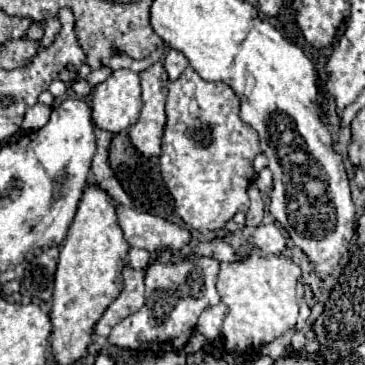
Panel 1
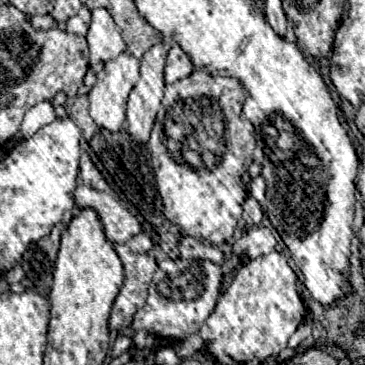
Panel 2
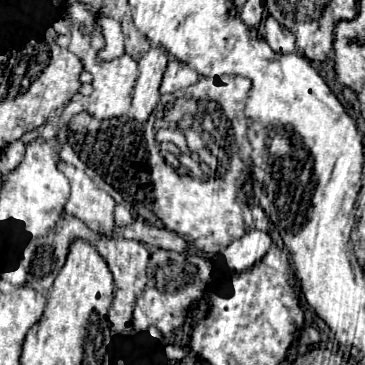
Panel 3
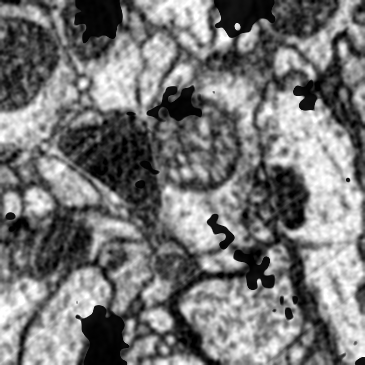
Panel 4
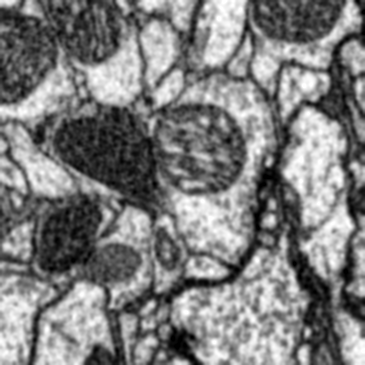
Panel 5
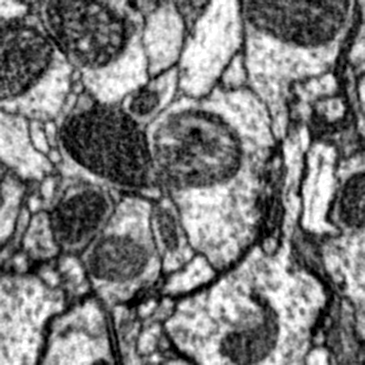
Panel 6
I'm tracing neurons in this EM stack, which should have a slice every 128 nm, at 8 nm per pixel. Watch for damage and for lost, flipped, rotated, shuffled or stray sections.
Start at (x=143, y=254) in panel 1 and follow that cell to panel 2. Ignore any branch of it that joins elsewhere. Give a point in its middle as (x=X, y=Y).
(x=142, y=243)

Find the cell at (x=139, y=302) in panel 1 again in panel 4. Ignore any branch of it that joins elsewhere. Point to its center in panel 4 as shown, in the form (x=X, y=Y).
(x=125, y=263)

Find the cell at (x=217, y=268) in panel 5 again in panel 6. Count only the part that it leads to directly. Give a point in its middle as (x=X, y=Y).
(x=197, y=274)

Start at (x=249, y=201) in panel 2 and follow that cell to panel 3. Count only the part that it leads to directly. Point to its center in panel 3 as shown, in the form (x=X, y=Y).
(x=261, y=221)

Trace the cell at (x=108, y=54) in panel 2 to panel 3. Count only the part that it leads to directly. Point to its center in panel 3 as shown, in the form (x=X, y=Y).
(x=112, y=29)

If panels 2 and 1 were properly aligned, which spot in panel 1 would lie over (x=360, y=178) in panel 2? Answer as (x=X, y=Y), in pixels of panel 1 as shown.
(x=359, y=178)

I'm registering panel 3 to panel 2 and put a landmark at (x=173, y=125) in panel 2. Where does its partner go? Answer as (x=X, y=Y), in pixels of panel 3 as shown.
(x=172, y=123)

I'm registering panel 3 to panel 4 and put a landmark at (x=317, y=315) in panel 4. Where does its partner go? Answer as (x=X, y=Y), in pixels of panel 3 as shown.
(x=318, y=316)

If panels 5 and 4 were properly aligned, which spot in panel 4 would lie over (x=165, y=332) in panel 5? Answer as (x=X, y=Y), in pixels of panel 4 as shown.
(x=166, y=328)

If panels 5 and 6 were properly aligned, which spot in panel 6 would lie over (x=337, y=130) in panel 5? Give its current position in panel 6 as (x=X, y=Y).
(x=338, y=139)

